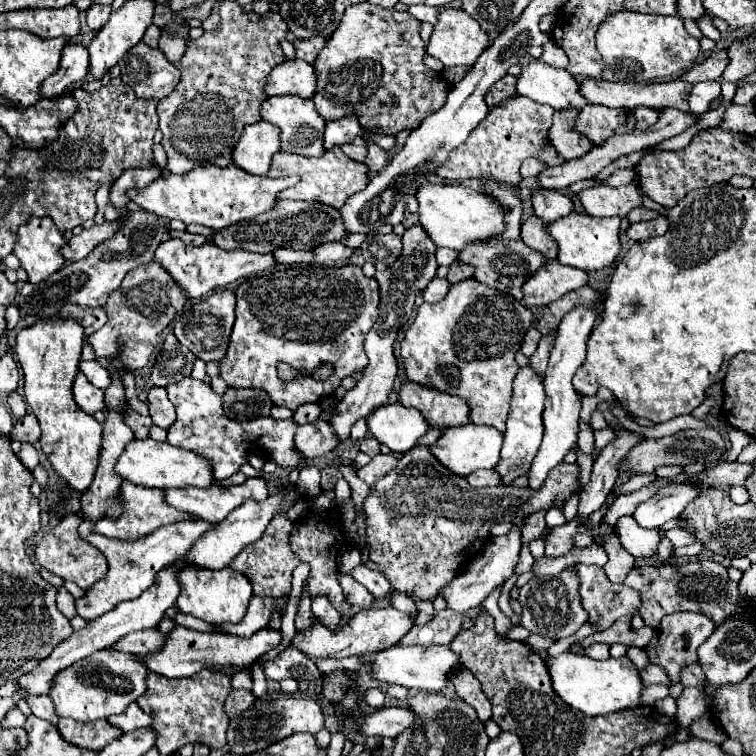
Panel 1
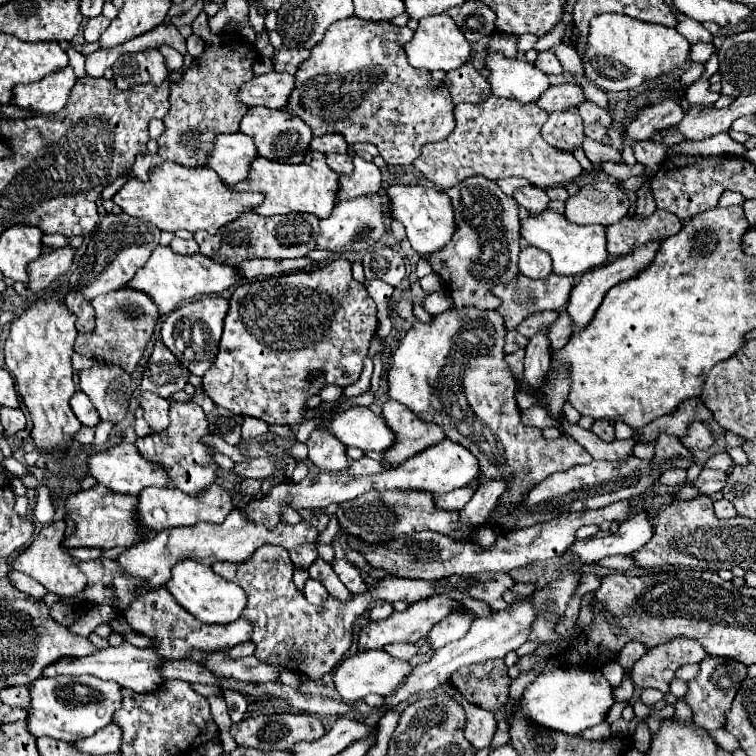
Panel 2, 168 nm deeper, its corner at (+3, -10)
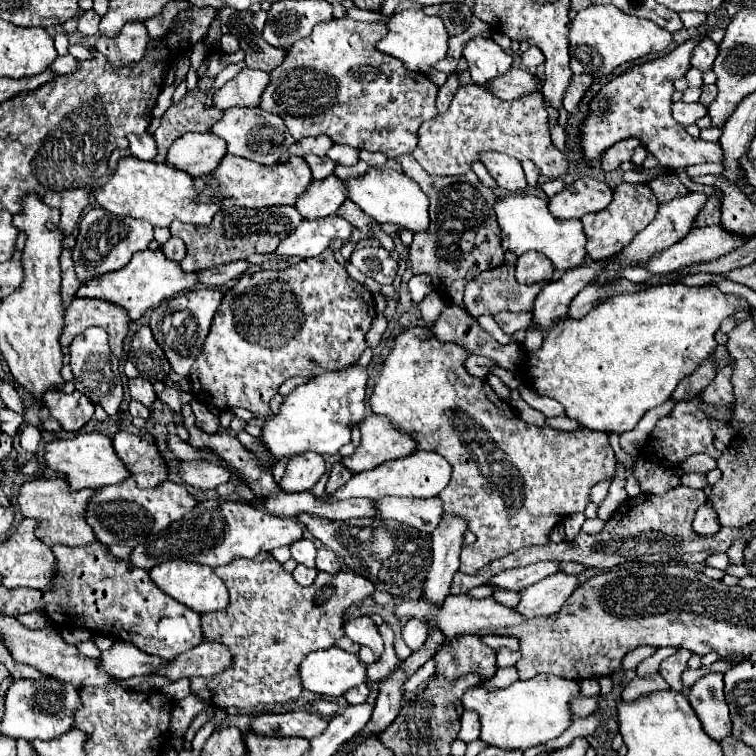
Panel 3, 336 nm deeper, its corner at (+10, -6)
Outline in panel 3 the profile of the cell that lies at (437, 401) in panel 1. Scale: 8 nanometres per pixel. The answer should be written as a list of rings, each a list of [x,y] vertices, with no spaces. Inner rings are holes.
[[[372,414],[360,422],[362,442],[356,452],[348,458],[342,458],[344,466],[352,472],[364,472],[376,468],[378,464],[394,458],[402,458],[416,450],[418,442],[410,434],[402,434],[390,426],[388,418]]]

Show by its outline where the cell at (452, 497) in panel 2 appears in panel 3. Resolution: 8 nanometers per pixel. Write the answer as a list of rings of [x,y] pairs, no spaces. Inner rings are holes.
[[[380,498],[378,518],[398,520],[420,532],[432,532],[442,518],[442,502],[434,498]]]

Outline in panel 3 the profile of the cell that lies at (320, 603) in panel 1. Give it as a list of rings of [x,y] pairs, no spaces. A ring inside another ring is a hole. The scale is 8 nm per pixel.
[[[298,564],[296,570],[292,572],[294,580],[296,580],[300,586],[310,586],[310,584],[314,582],[316,574],[318,574],[318,570],[314,570],[314,568],[306,568],[306,566],[302,566],[302,564]]]

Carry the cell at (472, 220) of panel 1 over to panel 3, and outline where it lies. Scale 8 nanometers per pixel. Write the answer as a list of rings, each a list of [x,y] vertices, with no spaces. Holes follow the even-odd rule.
[[[370,168],[366,176],[348,180],[348,198],[356,202],[370,218],[374,218],[380,224],[394,224],[398,230],[410,230],[412,234],[418,234],[430,226],[428,218],[428,208],[430,200],[426,194],[422,194],[420,186],[412,180],[406,178],[396,168]]]

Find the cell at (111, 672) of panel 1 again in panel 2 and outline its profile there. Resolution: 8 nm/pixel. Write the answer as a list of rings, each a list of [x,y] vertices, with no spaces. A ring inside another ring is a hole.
[[[53,676],[37,678],[29,686],[31,706],[27,710],[27,730],[35,738],[49,736],[63,742],[77,742],[91,736],[93,732],[105,728],[113,710],[121,706],[121,688],[113,682],[105,682],[93,676]]]

